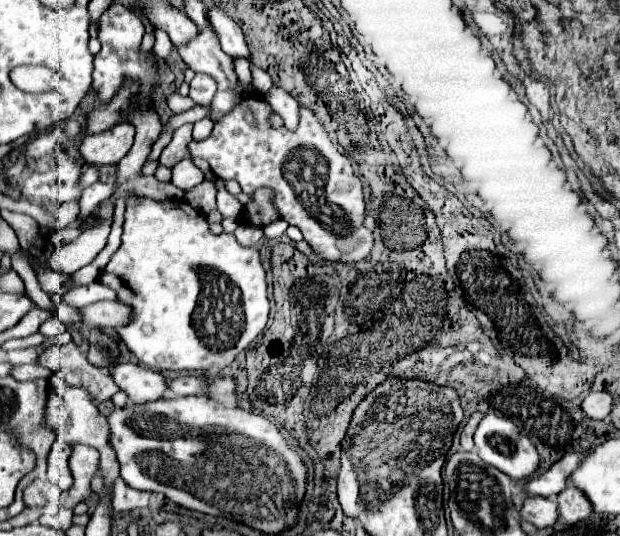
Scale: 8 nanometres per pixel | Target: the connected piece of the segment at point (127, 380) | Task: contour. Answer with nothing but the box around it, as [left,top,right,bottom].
[109,361,167,403]

